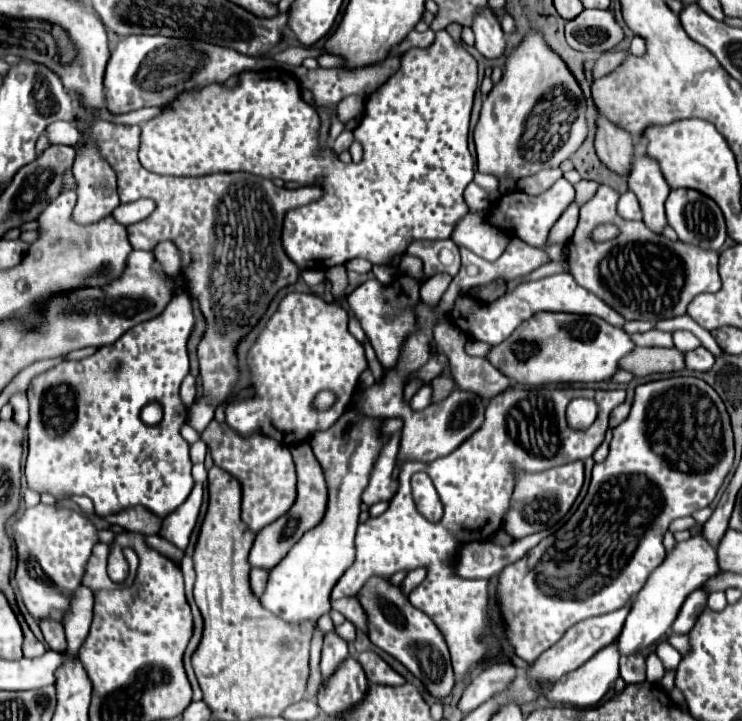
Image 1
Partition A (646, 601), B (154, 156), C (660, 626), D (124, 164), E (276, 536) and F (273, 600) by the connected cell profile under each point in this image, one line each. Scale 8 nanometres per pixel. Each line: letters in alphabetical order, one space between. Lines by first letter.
A C
B
D
E
F

